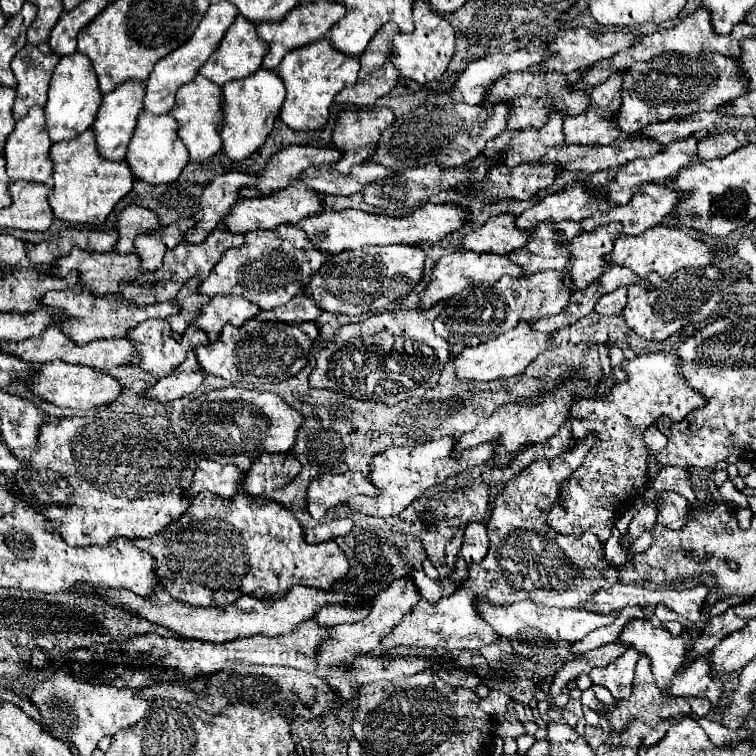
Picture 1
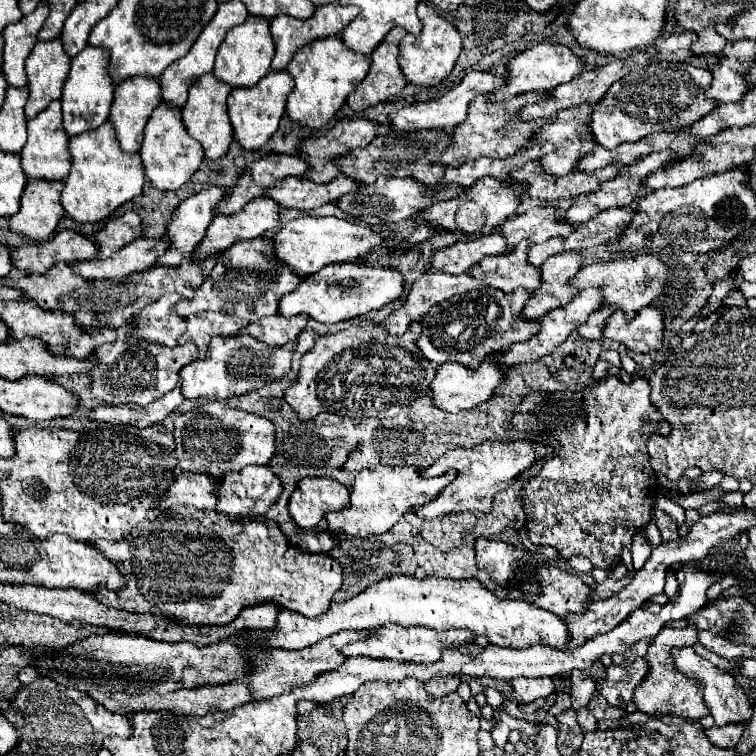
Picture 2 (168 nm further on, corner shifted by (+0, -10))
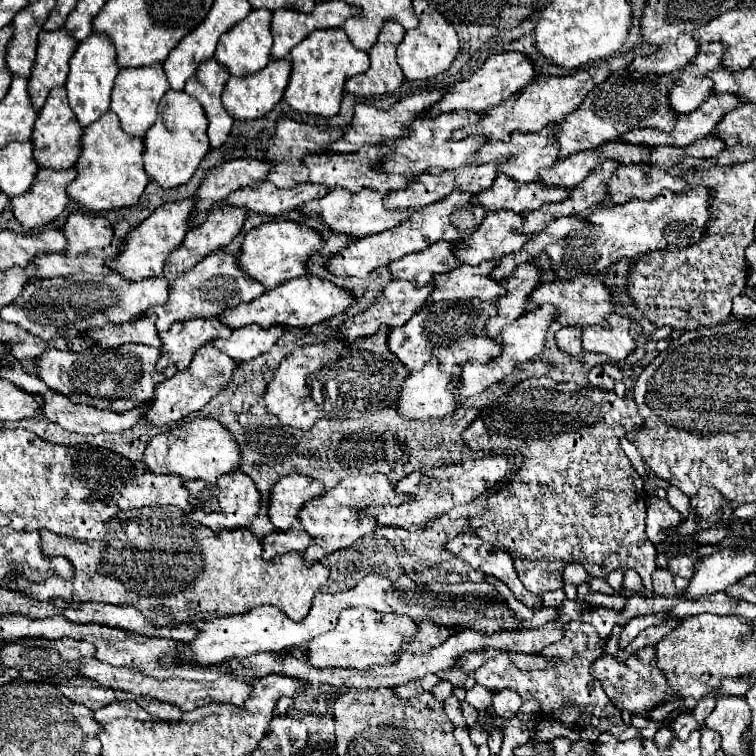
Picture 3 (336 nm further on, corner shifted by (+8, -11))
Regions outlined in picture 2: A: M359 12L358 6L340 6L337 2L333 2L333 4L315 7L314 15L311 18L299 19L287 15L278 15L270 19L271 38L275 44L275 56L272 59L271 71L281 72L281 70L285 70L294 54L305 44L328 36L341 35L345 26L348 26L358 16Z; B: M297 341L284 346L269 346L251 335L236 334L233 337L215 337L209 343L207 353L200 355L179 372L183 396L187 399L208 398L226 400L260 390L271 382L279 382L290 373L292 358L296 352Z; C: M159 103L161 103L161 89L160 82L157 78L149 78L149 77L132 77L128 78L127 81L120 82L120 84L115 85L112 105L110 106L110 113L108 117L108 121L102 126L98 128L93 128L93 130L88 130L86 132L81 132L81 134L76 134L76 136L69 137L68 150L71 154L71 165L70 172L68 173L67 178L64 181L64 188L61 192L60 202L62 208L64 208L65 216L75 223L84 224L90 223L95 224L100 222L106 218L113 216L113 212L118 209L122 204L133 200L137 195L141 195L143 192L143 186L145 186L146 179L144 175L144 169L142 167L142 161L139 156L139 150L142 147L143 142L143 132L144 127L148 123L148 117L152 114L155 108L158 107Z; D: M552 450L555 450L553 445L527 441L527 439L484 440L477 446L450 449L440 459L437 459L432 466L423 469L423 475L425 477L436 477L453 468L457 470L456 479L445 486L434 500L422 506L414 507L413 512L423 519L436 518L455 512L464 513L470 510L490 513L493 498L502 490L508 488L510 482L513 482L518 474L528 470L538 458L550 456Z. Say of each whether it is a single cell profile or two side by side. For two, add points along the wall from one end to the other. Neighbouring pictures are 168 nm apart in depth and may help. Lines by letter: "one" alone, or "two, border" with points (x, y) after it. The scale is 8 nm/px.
A: one
B: one
C: two, border (108, 120), (114, 130), (119, 148), (128, 153), (138, 153)
D: one

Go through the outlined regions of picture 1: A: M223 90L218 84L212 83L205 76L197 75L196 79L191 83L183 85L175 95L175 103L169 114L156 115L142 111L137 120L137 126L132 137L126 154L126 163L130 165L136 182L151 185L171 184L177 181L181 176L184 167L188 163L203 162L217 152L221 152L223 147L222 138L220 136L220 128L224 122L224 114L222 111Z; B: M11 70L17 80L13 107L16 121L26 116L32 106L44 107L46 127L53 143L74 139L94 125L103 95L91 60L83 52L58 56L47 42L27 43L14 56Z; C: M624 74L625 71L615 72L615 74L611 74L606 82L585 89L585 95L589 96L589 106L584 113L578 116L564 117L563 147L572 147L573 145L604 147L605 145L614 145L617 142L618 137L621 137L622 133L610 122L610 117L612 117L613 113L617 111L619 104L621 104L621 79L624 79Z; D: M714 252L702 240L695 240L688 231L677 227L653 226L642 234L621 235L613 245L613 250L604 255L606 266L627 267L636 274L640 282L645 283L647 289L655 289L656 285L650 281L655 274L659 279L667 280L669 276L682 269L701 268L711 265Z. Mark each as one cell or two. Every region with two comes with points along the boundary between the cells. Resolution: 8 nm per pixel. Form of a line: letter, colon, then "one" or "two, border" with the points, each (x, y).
A: two, border (170, 113), (178, 125), (177, 135), (187, 147), (190, 161)
B: two, border (61, 56), (53, 69), (44, 106)
C: one
D: one

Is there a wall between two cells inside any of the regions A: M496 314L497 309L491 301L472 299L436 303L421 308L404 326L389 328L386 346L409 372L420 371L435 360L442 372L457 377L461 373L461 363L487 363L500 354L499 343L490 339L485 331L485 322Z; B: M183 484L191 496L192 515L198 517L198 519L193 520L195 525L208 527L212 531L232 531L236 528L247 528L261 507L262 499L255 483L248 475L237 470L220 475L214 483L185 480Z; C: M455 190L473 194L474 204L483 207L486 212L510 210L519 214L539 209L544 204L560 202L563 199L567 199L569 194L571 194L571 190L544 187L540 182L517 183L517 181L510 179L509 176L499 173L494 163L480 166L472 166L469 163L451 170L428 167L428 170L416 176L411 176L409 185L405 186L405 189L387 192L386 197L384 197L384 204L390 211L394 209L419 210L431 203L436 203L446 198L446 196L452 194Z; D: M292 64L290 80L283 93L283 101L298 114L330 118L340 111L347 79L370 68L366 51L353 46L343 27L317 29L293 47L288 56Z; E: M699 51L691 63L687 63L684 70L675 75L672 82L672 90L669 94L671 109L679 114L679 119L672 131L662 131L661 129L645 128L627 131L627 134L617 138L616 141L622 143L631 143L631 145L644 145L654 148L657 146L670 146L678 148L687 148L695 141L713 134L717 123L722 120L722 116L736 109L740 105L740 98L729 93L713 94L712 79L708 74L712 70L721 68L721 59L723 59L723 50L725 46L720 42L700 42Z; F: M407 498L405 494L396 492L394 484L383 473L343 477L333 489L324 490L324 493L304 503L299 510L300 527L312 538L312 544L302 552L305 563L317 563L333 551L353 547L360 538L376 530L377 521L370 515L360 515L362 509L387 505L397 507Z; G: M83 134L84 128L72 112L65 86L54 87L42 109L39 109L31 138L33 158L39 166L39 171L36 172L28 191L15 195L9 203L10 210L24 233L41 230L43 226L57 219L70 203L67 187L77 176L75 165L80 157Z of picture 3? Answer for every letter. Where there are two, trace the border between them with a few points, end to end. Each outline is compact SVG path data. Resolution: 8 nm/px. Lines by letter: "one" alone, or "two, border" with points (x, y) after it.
A: one
B: one
C: two, border (499, 173), (488, 188), (473, 194)
D: one
E: two, border (712, 94), (693, 110), (679, 115)
F: one
G: two, border (74, 167), (70, 166), (61, 170), (45, 167), (39, 168)

